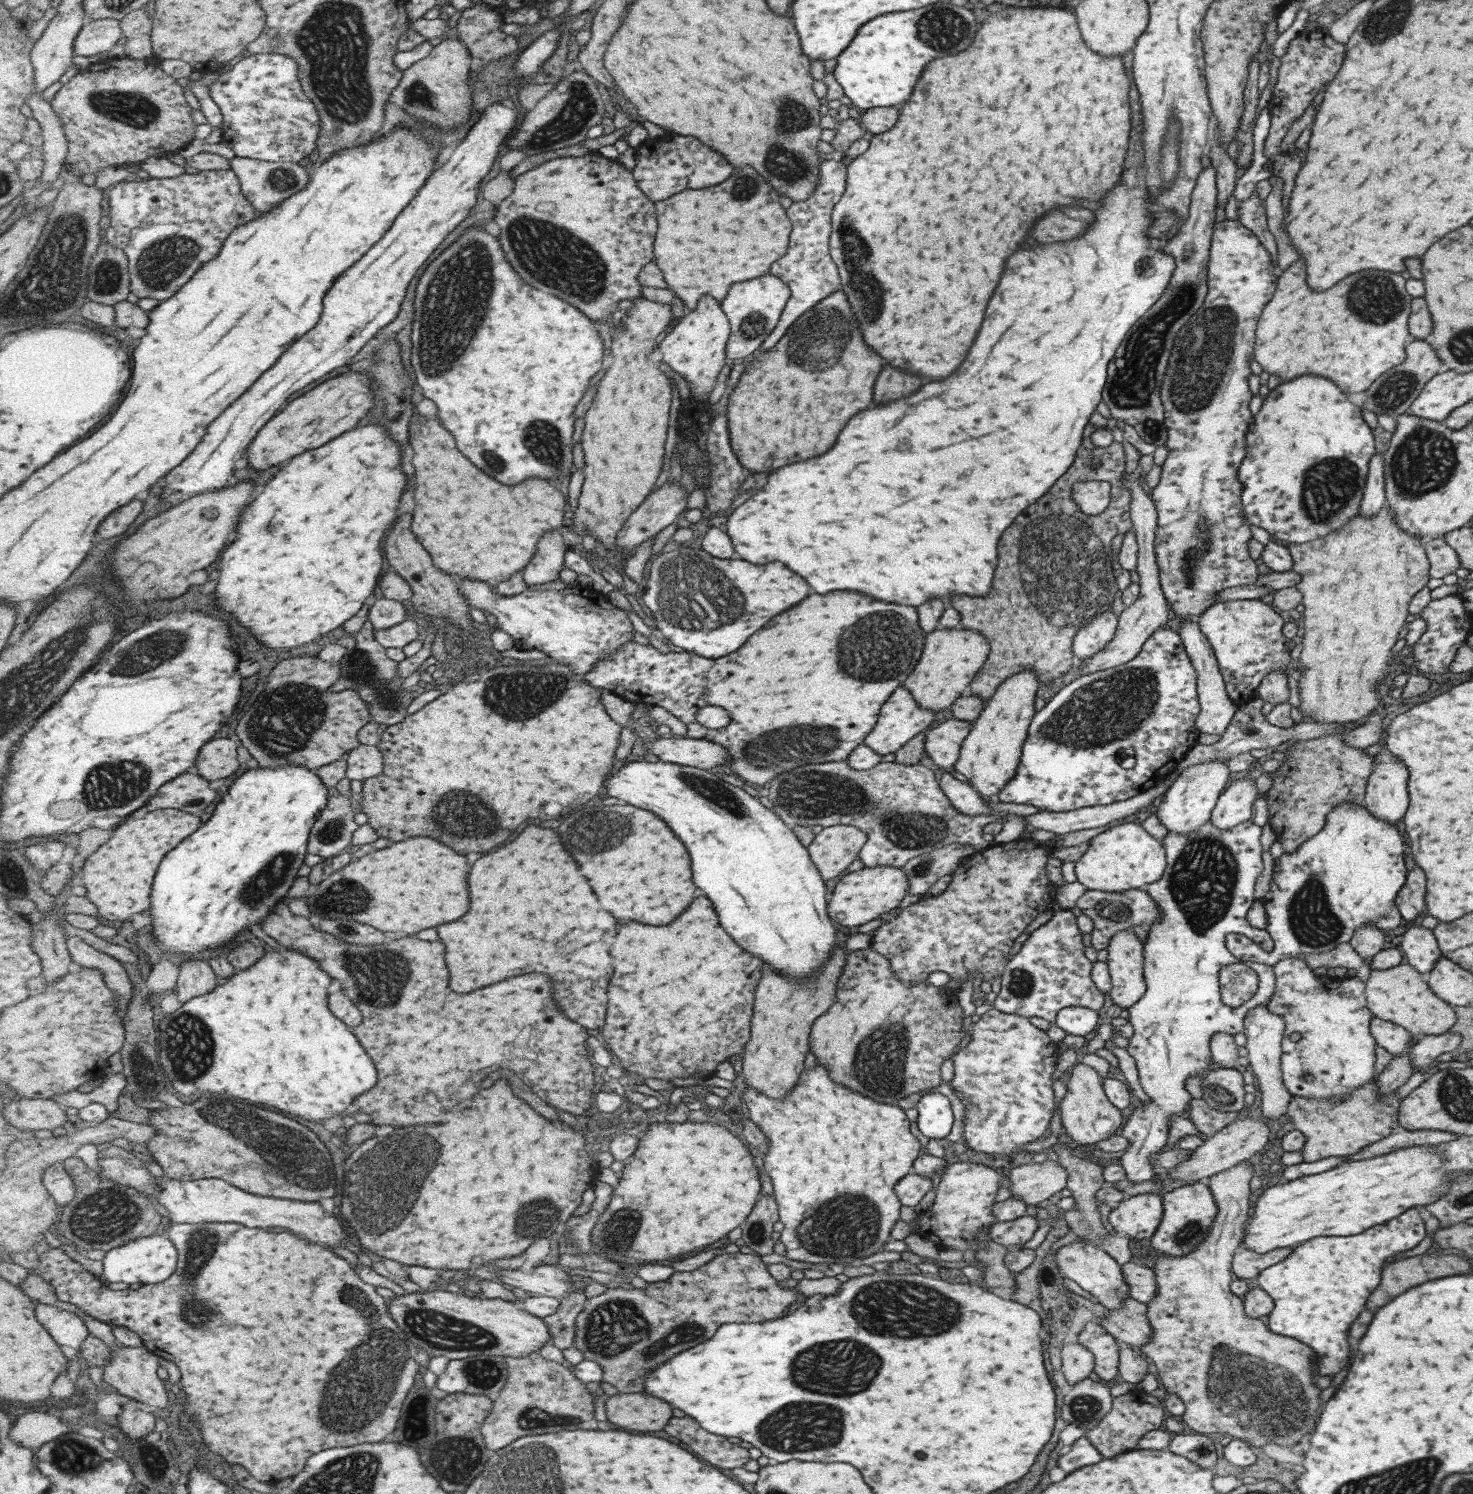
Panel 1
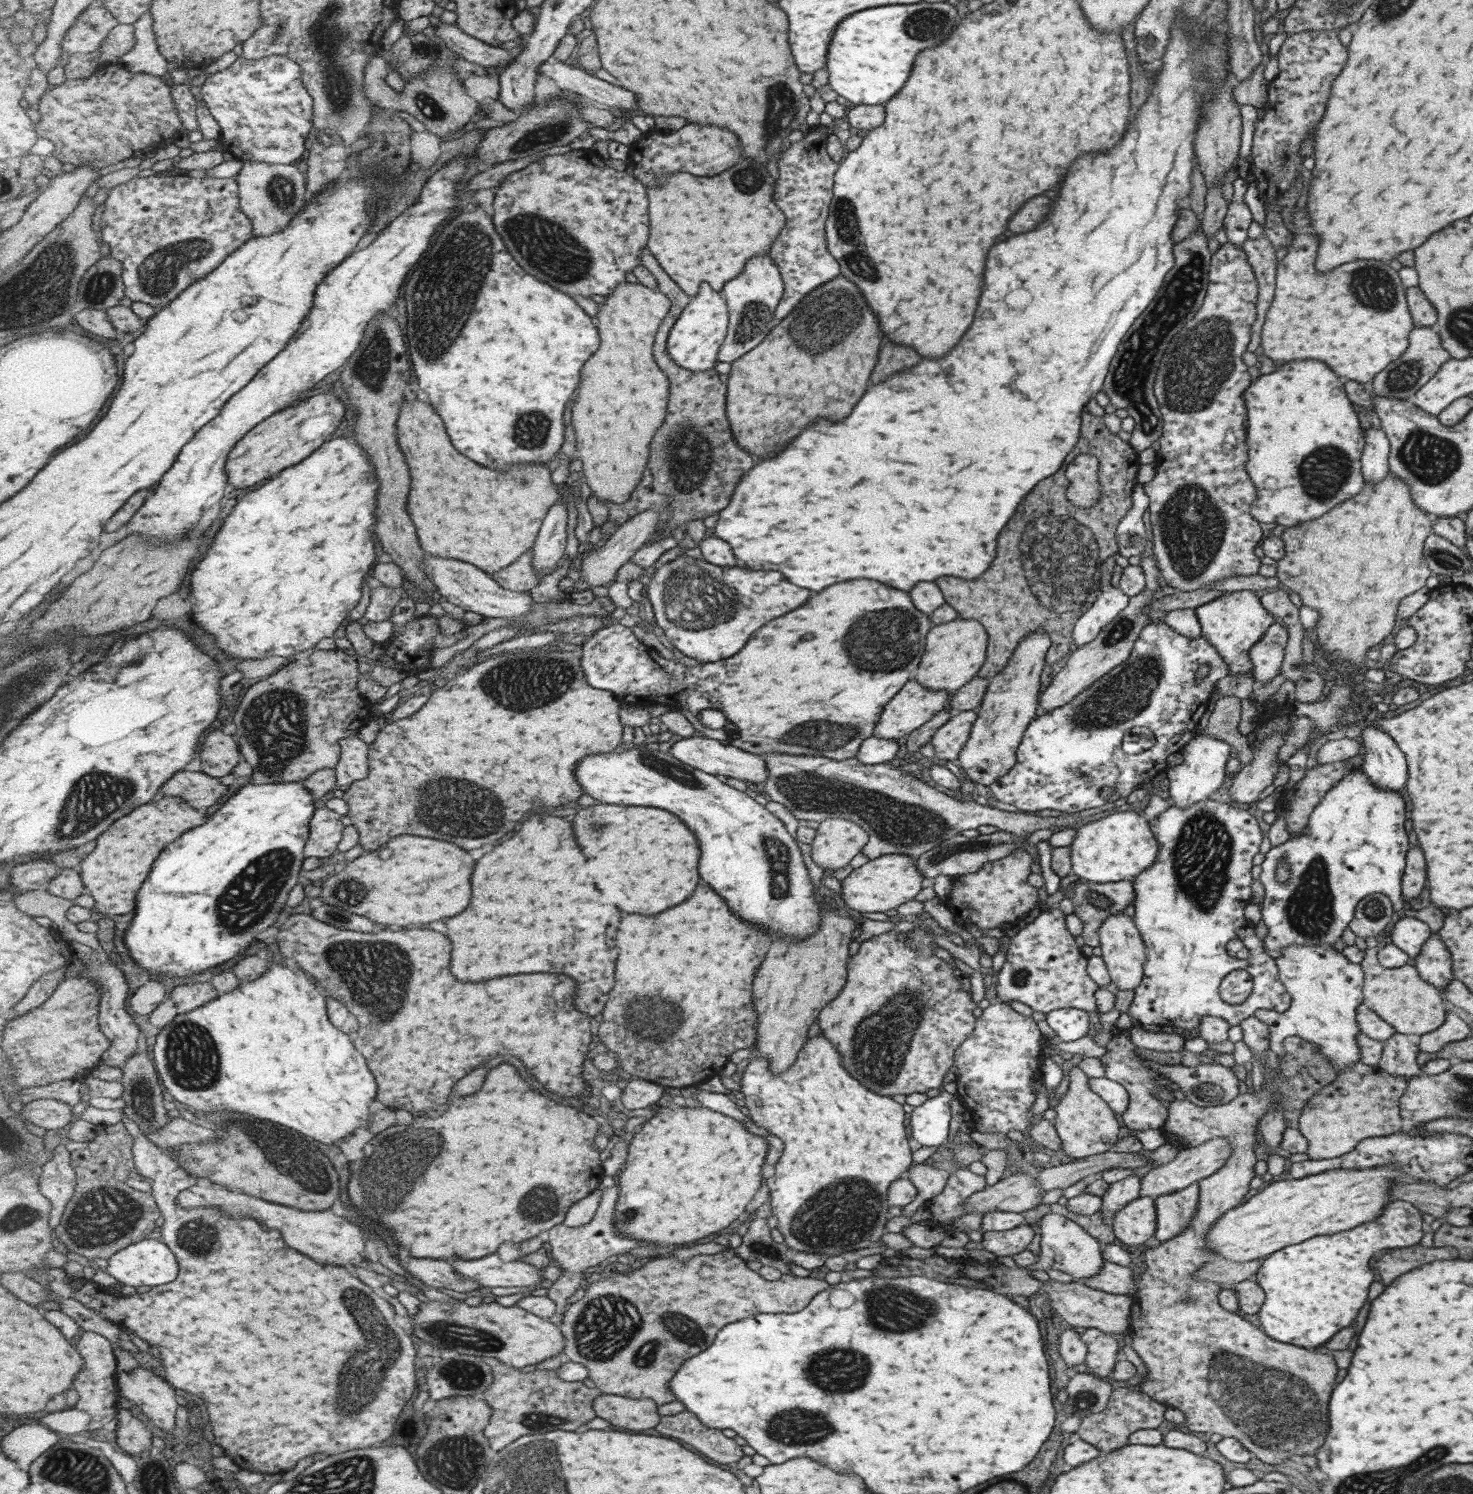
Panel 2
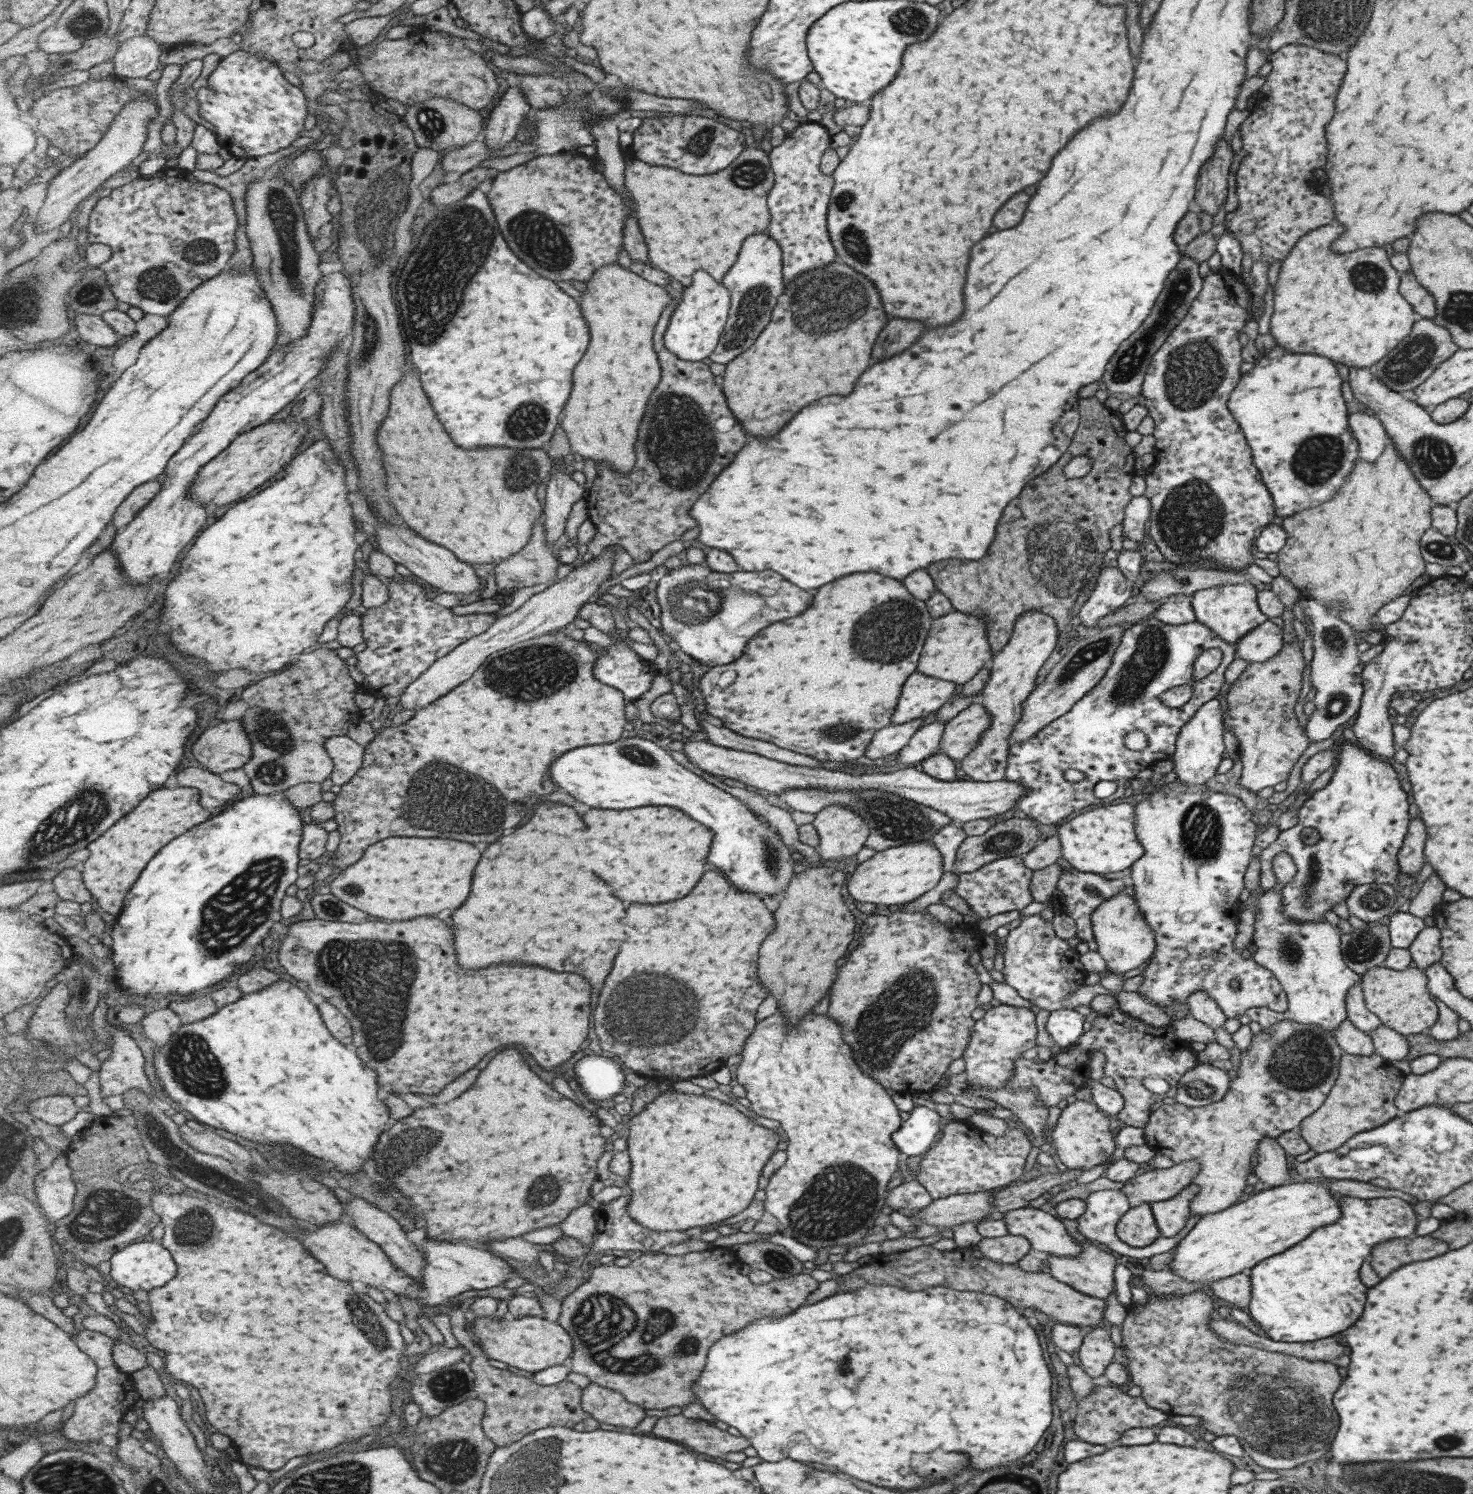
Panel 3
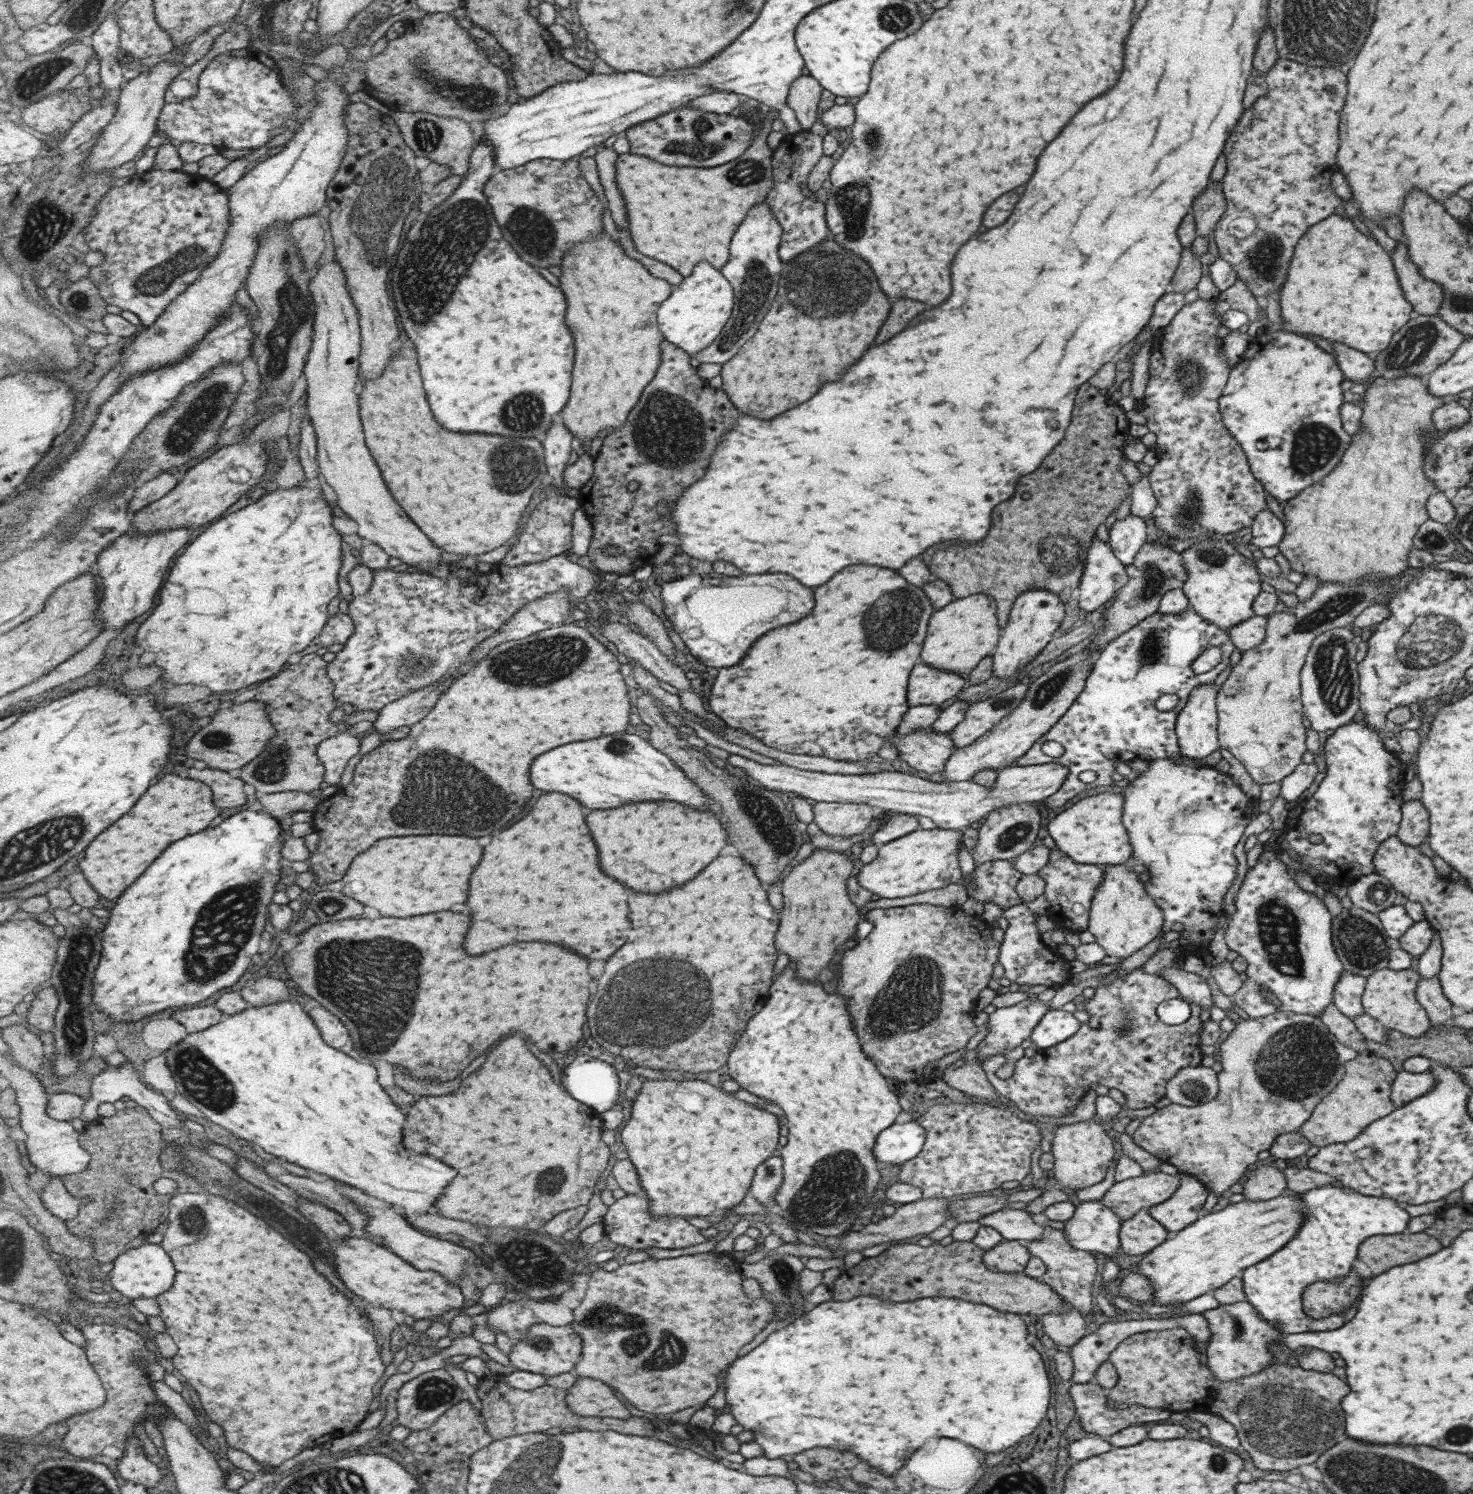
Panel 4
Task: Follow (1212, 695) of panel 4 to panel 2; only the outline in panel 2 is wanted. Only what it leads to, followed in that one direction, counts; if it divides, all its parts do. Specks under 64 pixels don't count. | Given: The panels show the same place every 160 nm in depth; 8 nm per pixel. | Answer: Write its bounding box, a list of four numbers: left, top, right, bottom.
[1166,732,1232,809]

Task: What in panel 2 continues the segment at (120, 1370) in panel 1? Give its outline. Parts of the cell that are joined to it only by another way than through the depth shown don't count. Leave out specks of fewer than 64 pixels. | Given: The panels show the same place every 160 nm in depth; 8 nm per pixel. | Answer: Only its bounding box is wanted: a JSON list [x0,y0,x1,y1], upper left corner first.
[117,1366,177,1432]

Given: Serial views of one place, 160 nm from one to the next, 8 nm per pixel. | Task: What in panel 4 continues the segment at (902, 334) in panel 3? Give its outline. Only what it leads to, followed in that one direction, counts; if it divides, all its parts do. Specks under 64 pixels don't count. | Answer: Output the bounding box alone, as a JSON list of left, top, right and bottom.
[875,300,925,344]

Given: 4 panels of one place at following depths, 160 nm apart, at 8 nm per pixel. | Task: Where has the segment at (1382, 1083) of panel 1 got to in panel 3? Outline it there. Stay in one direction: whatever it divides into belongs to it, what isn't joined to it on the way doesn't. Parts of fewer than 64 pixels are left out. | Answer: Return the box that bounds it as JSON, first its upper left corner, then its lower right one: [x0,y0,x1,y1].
[1368,1026,1410,1075]

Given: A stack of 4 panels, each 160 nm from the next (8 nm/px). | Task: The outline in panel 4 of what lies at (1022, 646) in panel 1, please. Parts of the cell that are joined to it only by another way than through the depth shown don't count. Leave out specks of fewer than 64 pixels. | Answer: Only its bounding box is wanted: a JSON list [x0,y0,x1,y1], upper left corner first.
[923,382,1130,628]

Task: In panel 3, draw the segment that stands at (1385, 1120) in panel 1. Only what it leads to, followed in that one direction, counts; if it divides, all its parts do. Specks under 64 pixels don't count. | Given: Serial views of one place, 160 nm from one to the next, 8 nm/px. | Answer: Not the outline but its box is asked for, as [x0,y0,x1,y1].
[1297,1052,1405,1153]

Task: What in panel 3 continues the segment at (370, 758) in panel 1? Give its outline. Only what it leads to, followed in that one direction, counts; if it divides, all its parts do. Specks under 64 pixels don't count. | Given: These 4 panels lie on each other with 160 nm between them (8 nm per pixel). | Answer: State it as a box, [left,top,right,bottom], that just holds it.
[326,734,366,787]

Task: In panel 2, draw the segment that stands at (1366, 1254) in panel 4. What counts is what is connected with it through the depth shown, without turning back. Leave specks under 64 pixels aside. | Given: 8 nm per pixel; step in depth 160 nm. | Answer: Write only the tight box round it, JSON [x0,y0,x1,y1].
[1374,1243,1457,1286]

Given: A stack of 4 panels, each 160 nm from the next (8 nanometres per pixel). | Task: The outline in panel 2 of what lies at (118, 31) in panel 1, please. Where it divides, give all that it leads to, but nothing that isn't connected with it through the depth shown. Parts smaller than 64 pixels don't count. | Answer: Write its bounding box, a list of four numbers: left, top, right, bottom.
[62,2,119,56]

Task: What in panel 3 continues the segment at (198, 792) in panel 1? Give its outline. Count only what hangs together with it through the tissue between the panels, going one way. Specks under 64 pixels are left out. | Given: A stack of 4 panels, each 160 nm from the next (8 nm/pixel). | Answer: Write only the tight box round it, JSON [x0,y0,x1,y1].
[177,768,241,808]

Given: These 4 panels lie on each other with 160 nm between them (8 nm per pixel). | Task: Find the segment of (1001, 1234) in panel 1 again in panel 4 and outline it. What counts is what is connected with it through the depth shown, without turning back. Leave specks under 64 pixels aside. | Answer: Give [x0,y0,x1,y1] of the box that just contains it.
[982,1241,1030,1272]

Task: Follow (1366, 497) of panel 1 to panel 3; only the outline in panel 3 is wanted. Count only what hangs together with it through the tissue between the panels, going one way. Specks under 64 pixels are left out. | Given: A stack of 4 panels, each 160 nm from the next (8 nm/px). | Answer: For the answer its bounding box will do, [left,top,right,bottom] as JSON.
[1347,413,1390,462]

